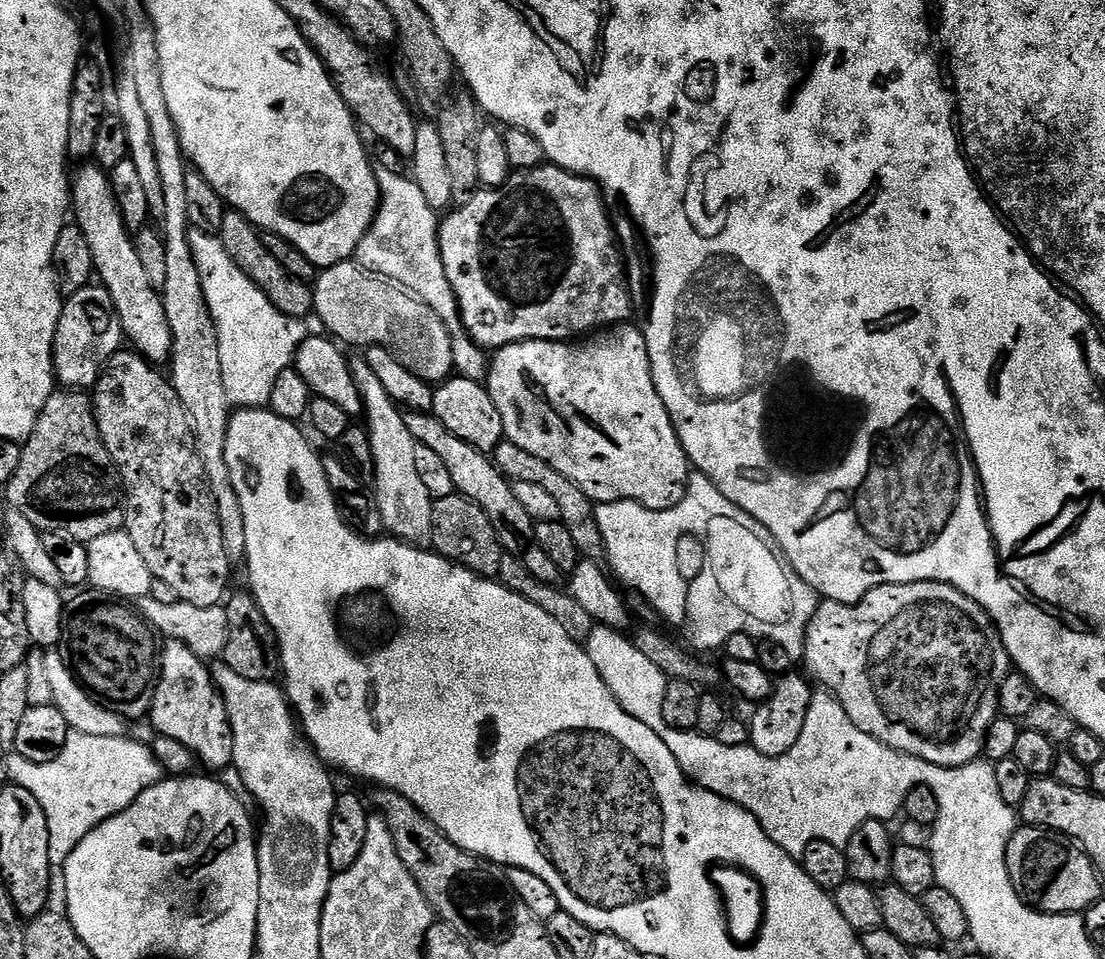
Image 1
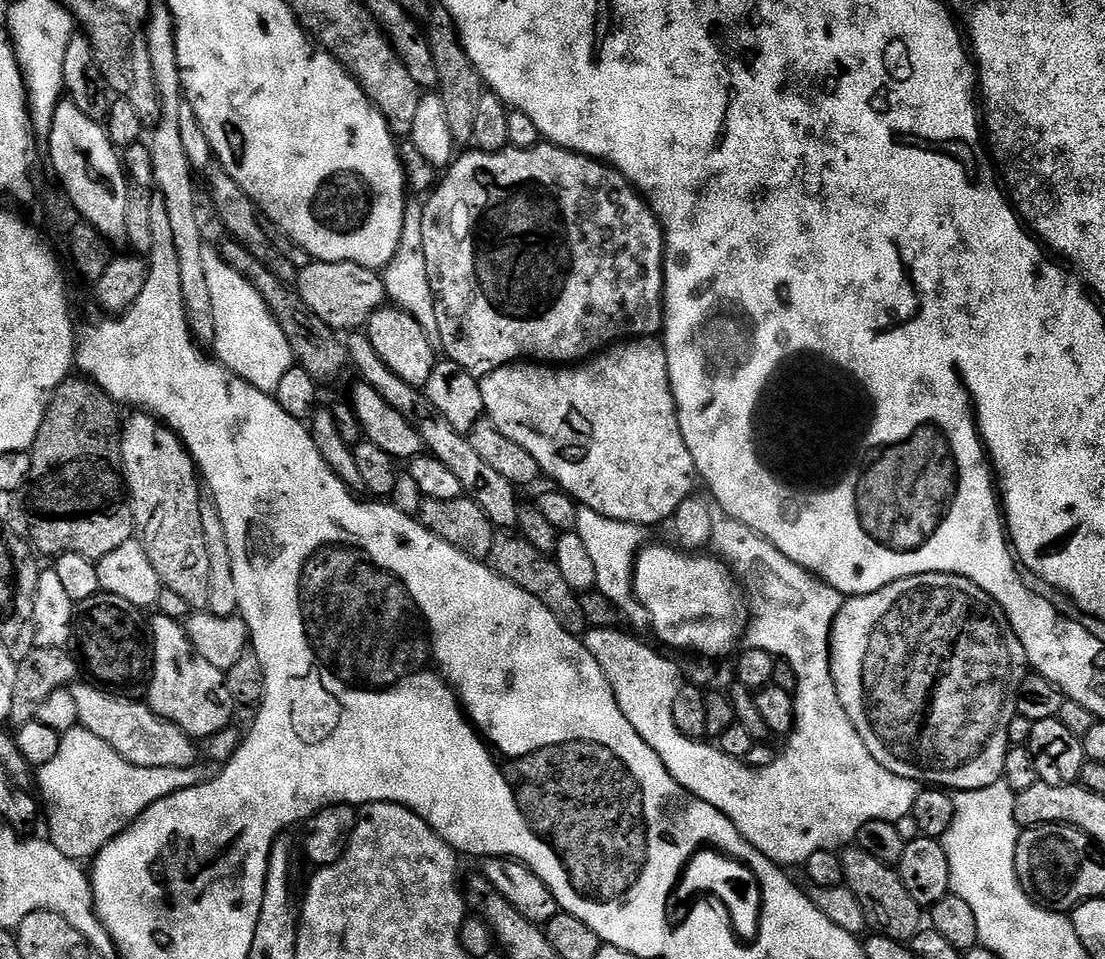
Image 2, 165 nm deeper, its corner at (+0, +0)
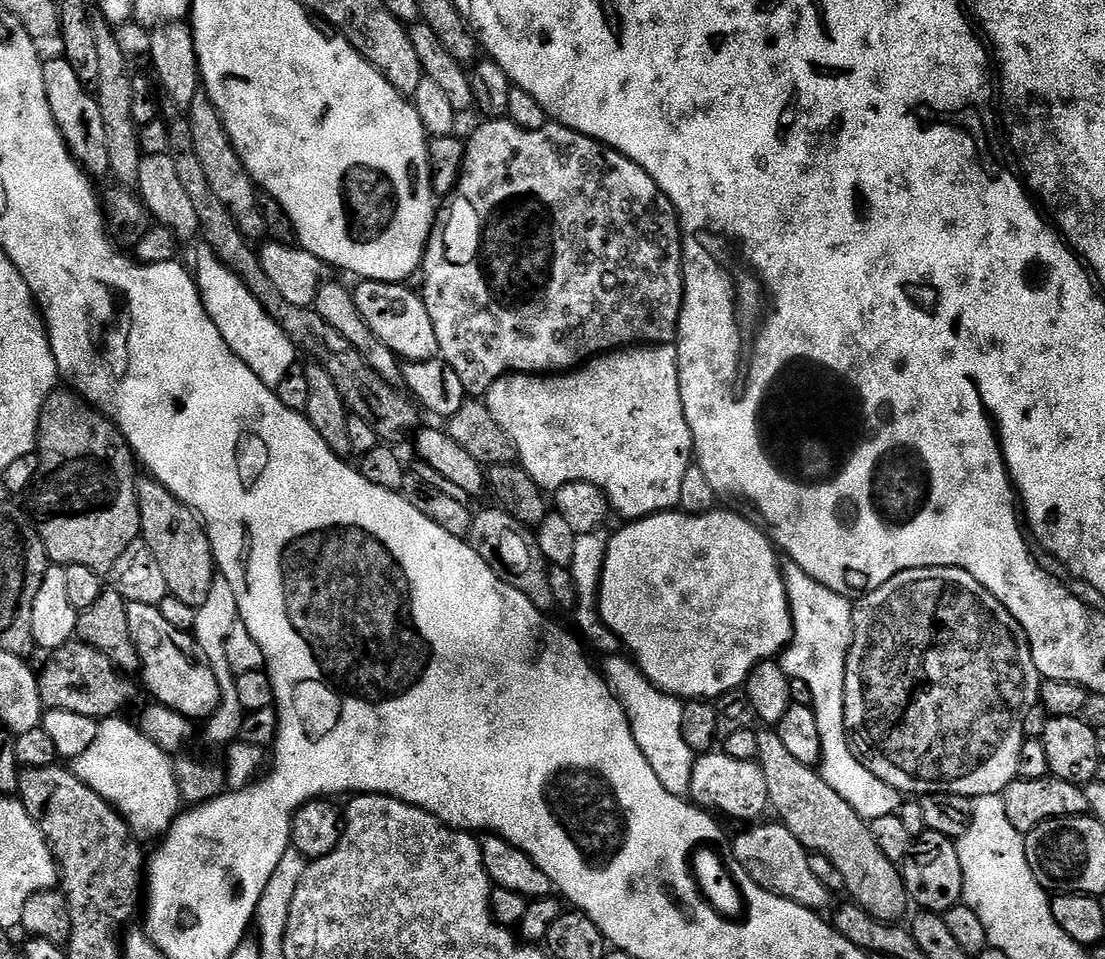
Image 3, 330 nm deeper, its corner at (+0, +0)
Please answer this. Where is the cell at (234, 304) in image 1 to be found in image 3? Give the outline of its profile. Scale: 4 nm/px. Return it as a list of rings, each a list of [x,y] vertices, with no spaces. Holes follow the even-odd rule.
[[[200,246],[196,252],[194,267],[196,289],[200,292],[200,301],[204,304],[206,314],[218,328],[218,334],[230,346],[230,350],[267,388],[275,389],[282,382],[286,370],[297,363],[298,349],[292,344],[283,330],[268,316],[249,290],[206,246]]]

